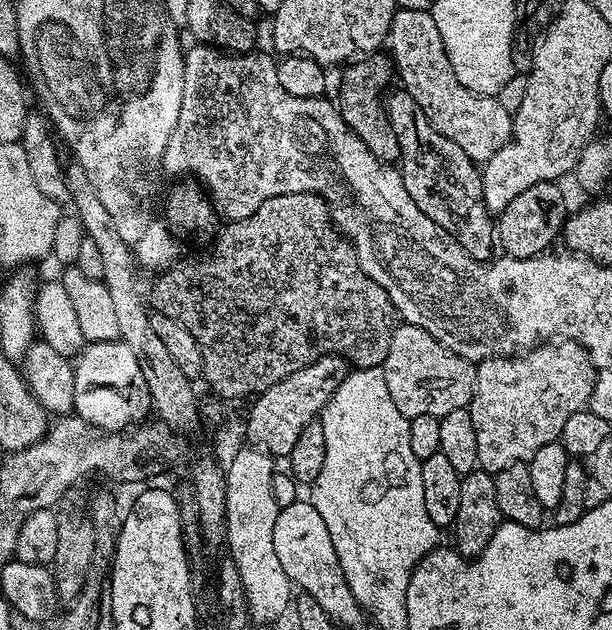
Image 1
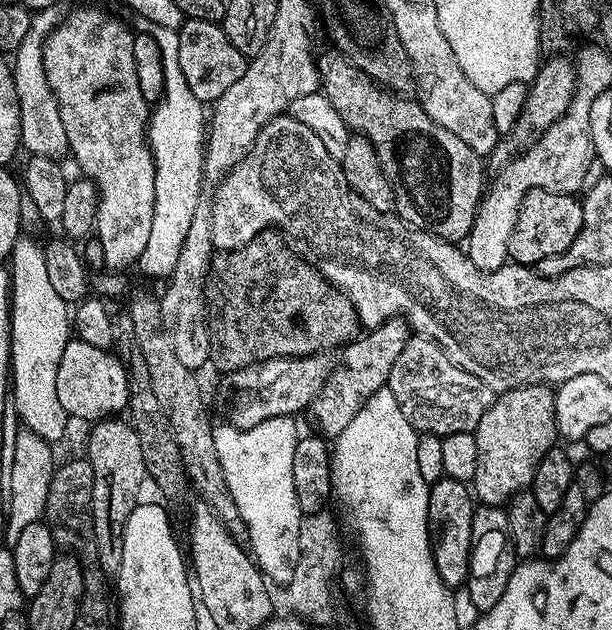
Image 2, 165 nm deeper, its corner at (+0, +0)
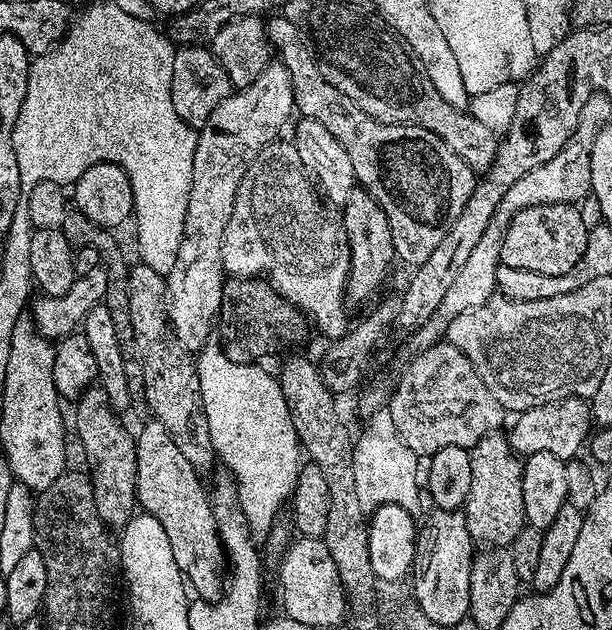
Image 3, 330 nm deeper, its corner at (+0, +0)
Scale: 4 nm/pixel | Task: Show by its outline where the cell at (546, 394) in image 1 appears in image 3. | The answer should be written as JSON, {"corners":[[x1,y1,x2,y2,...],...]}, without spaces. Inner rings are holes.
{"corners":[[500,434,483,436,480,443,471,449,472,461,470,462,470,494,466,498,462,509,468,518,468,529,473,541,480,540,489,549,504,550,512,545,514,538,526,527,524,507,522,506,522,464,515,455,510,454,510,449,505,437]]}

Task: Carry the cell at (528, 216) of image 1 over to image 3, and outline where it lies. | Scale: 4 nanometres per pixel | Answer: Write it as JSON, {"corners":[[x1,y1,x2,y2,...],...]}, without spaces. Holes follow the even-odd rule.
{"corners":[[534,204,518,210,502,238,500,263,514,270,548,276,566,275,574,270,586,254,590,233,578,209,570,204]]}

